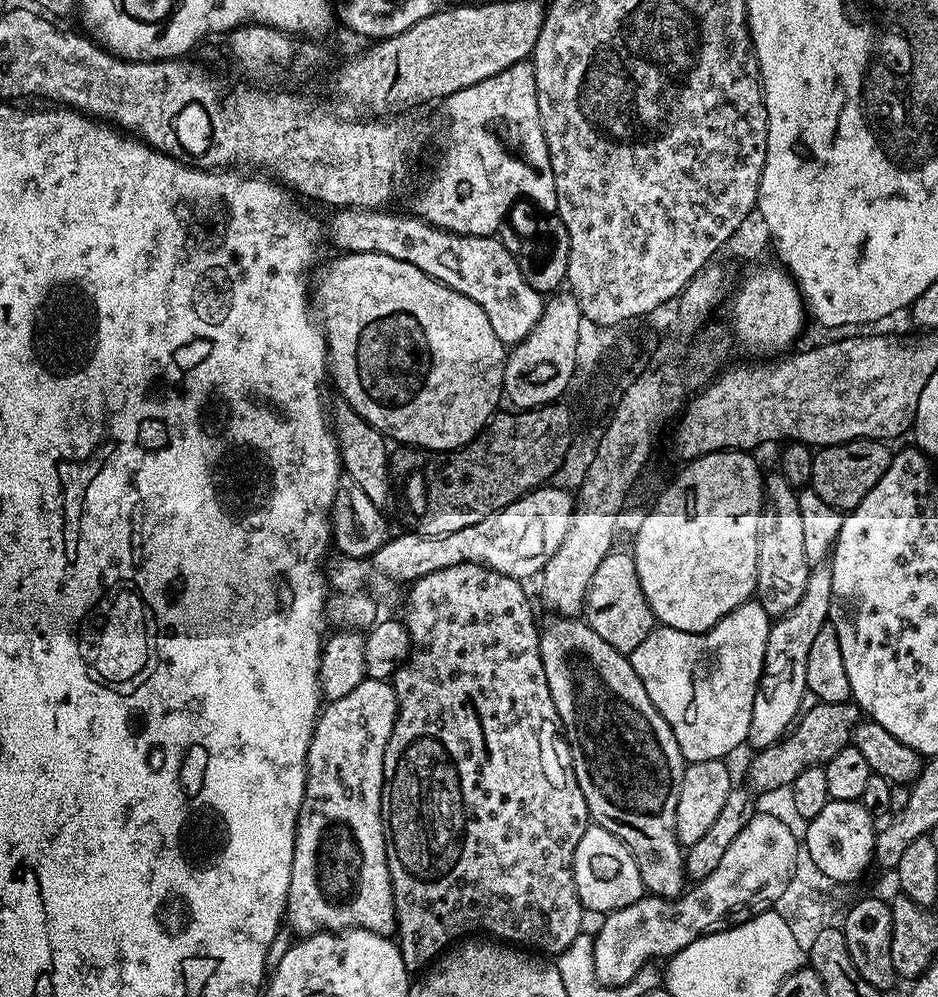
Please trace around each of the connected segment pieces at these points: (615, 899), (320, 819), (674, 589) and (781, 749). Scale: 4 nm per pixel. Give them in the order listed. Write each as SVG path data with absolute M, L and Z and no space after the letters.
M595 826L582 834L582 842L578 842L578 850L574 850L572 859L572 878L578 890L578 898L589 913L607 914L614 910L622 910L622 906L630 906L630 902L638 902L646 894L642 874L638 874L638 866L630 854L630 850L610 830L602 830Z
M365 678L346 698L338 698L323 705L322 711L316 717L316 724L312 727L312 737L308 747L308 757L304 763L304 797L296 823L296 841L294 842L294 862L290 870L290 886L288 887L288 901L284 907L286 924L297 937L312 936L314 933L327 930L342 932L346 928L365 928L383 936L396 932L396 911L394 910L394 894L390 882L390 870L386 858L384 845L384 819L380 817L380 799L384 789L384 759L386 746L390 742L390 734L394 730L396 721L396 692L387 680L369 680Z
M729 450L687 461L684 469L661 490L652 512L641 518L636 528L636 545L631 545L630 551L636 562L642 594L646 594L652 615L663 627L705 632L726 614L755 597L764 476L752 456L755 455L744 450Z
M855 703L821 704L814 706L809 713L801 715L794 727L778 743L761 748L748 764L748 780L757 793L767 788L785 788L795 782L808 767L827 764L838 750L849 747L852 731L860 723L862 713Z

